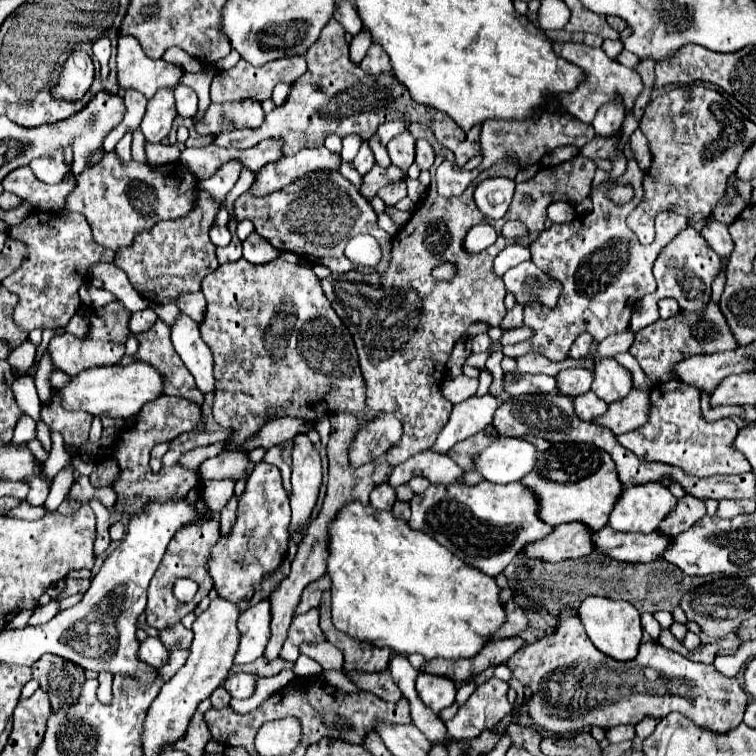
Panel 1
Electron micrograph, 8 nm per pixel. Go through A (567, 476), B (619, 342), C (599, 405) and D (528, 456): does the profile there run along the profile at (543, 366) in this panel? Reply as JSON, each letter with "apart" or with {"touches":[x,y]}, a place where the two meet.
{"A":"apart","B":{"touches":[595,353]},"C":"apart","D":"apart"}

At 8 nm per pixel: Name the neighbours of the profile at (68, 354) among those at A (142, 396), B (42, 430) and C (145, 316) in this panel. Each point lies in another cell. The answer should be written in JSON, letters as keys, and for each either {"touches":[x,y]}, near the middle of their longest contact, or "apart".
{"A":{"touches":[94,367]},"B":"apart","C":{"touches":[128,324]}}

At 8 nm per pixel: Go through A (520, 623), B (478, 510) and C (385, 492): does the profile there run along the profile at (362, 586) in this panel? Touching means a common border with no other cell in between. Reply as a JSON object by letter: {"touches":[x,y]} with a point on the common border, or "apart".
{"A":{"touches":[503,624]},"B":{"touches":[449,550]},"C":{"touches":[378,511]}}

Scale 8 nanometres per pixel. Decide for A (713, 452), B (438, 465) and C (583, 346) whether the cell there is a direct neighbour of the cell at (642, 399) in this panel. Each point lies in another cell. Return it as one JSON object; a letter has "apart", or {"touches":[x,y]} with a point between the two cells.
{"A":{"touches":[647,420]},"B":"apart","C":"apart"}

